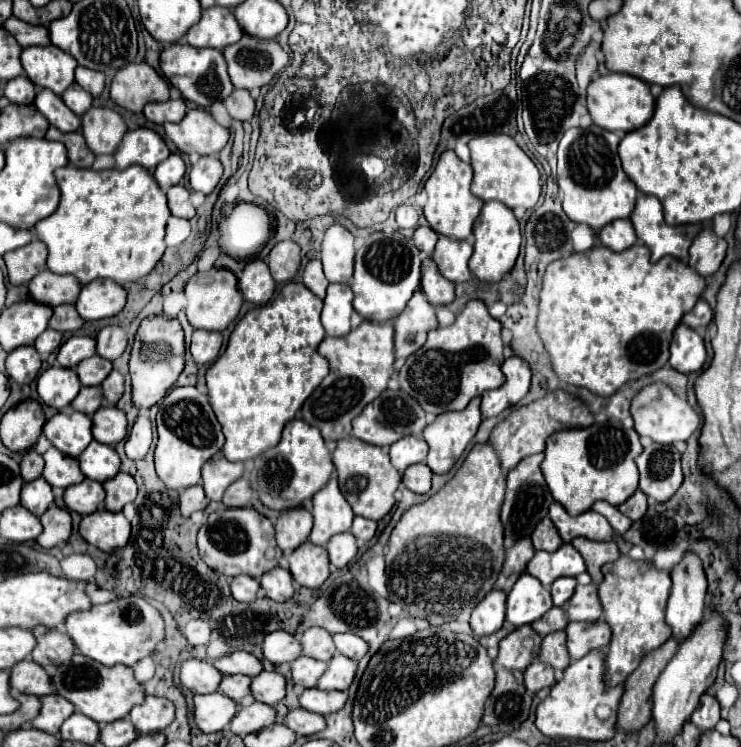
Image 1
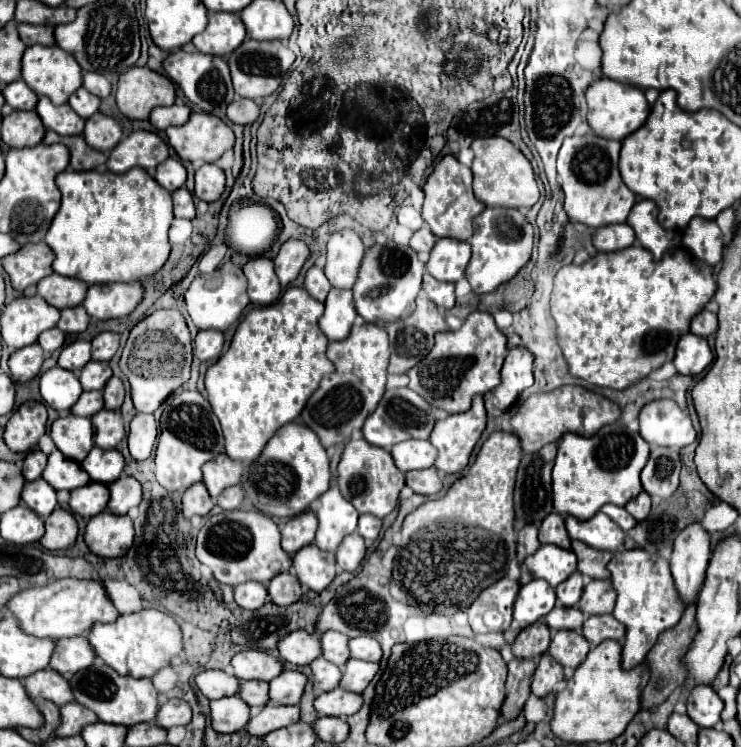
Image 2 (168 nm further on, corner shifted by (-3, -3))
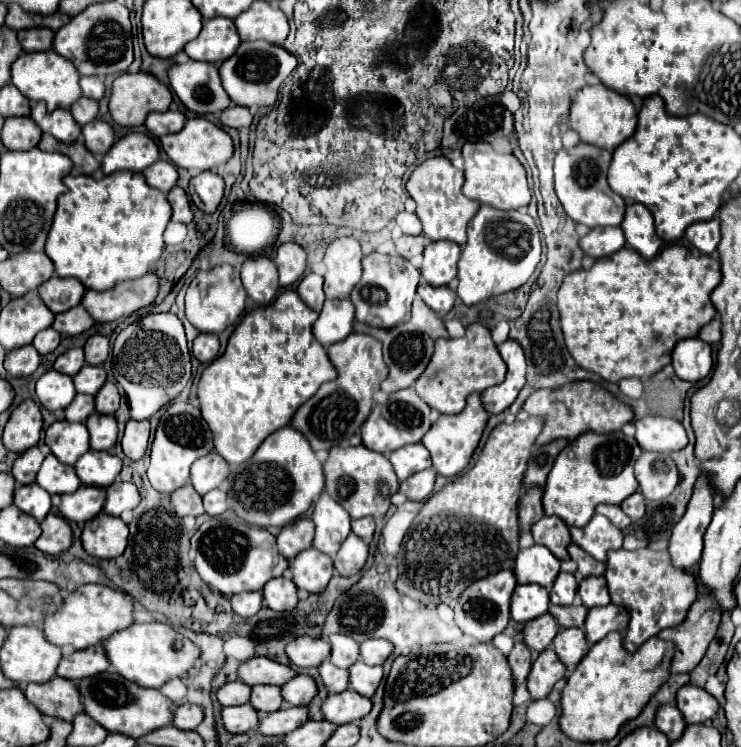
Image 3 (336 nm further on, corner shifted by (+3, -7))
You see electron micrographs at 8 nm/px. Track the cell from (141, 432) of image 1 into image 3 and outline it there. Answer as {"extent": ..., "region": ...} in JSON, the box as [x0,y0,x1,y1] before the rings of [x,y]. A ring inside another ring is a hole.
{"extent":[122,420,150,460],"region":[[[128,420],[124,436],[122,436],[122,450],[130,460],[140,460],[148,448],[150,438],[150,422],[142,420]]]}

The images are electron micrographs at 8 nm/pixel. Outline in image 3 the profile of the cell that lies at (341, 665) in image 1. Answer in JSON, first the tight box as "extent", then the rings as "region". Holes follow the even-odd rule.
{"extent":[348,662,382,696],"region":[[[356,662],[348,668],[350,672],[350,688],[362,696],[372,696],[382,680],[382,666],[366,666],[364,662]]]}

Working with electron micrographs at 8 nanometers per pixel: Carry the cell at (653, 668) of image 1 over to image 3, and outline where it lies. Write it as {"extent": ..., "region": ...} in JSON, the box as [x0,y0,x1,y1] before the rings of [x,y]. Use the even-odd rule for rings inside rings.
{"extent":[658,596,720,674],"region":[[[702,596],[690,606],[686,620],[682,624],[662,630],[658,638],[670,640],[676,646],[670,672],[674,674],[692,672],[694,666],[706,654],[706,648],[714,638],[718,624],[720,608],[716,606],[716,602],[712,602],[712,596]]]}

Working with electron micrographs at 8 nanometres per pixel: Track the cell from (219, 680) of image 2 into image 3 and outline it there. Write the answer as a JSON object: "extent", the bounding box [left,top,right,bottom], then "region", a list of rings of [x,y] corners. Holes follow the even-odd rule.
{"extent":[216,680,250,706],"region":[[[240,680],[226,682],[222,688],[216,690],[216,698],[222,706],[240,706],[240,704],[248,702],[250,688]]]}

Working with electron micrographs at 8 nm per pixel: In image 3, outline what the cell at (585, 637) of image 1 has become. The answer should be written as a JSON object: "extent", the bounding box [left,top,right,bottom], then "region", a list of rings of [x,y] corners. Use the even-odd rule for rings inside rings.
{"extent":[584,604,628,644],"region":[[[610,604],[604,608],[588,610],[584,632],[586,632],[586,640],[590,644],[596,644],[610,632],[624,632],[626,626],[628,626],[628,612]]]}

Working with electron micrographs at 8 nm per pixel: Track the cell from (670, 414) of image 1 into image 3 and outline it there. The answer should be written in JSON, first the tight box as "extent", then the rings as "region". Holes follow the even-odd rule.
{"extent":[634,416,688,452],"region":[[[644,416],[634,420],[636,440],[644,452],[674,452],[688,444],[684,426],[666,416]]]}

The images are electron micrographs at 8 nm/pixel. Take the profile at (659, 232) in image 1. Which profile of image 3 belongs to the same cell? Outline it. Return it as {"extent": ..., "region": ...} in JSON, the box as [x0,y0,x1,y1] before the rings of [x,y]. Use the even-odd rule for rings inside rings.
{"extent":[620,202,662,260],"region":[[[638,202],[626,208],[626,216],[620,228],[624,230],[626,244],[646,260],[652,260],[662,248],[662,240],[654,232],[654,218],[650,210]]]}

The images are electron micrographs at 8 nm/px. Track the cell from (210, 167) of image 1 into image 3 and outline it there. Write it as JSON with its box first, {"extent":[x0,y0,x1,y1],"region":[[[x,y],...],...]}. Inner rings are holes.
{"extent":[190,172,224,214],"region":[[[200,172],[190,180],[190,190],[192,202],[206,214],[212,214],[224,194],[224,180],[216,172]]]}

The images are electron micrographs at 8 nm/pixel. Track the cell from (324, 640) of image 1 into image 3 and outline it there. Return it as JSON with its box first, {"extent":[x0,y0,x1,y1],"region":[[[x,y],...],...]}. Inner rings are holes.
{"extent":[328,634,360,668],"region":[[[334,634],[334,636],[328,636],[328,642],[332,646],[332,652],[330,652],[330,662],[334,666],[340,666],[340,668],[350,668],[356,660],[358,660],[358,654],[360,654],[360,646],[358,642],[354,642],[352,638],[344,636],[344,634]]]}

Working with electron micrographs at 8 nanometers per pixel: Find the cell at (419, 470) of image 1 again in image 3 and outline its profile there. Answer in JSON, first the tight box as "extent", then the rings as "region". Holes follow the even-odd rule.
{"extent":[400,468,436,502],"region":[[[432,468],[416,472],[410,478],[406,478],[404,482],[400,482],[400,492],[406,494],[408,500],[422,502],[422,500],[426,500],[432,494],[434,478],[436,478],[436,472]]]}

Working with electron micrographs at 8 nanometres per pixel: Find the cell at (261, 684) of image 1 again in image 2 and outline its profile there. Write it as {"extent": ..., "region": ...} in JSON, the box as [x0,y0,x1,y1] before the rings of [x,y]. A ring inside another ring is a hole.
{"extent":[270,670,308,704],"region":[[[286,670],[270,682],[270,700],[276,704],[298,704],[304,694],[306,682],[308,678],[302,672]]]}

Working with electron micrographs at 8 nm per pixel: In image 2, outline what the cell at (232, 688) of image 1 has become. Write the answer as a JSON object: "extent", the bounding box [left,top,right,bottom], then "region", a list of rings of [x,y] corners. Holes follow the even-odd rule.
{"extent":[240,680,268,706],"region":[[[248,680],[248,682],[240,682],[240,698],[248,704],[248,706],[266,706],[268,704],[268,684],[260,682],[260,680]]]}

